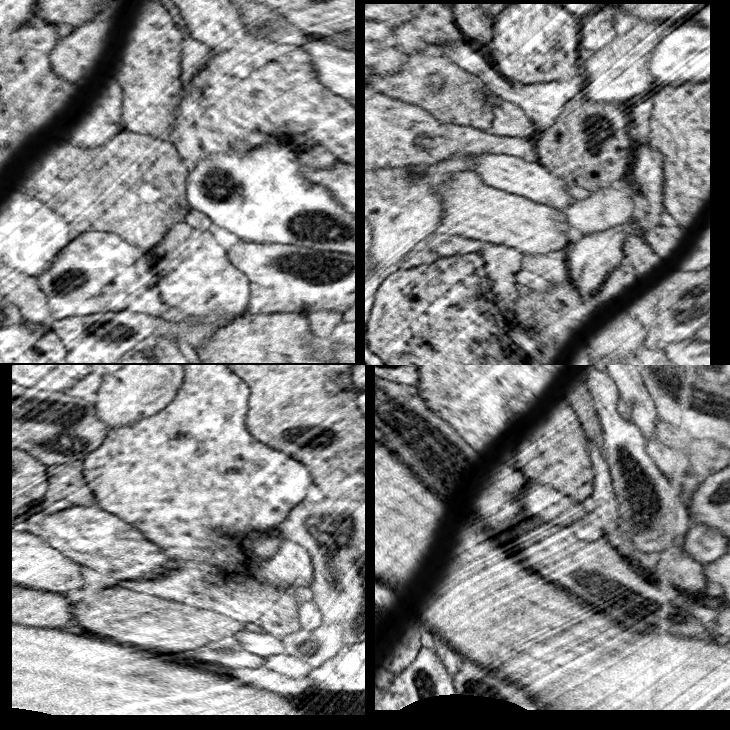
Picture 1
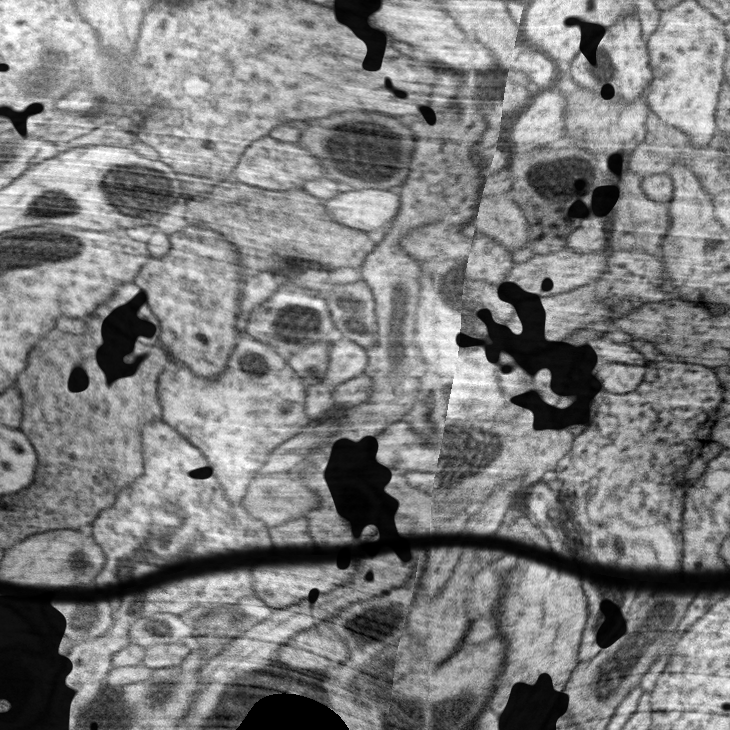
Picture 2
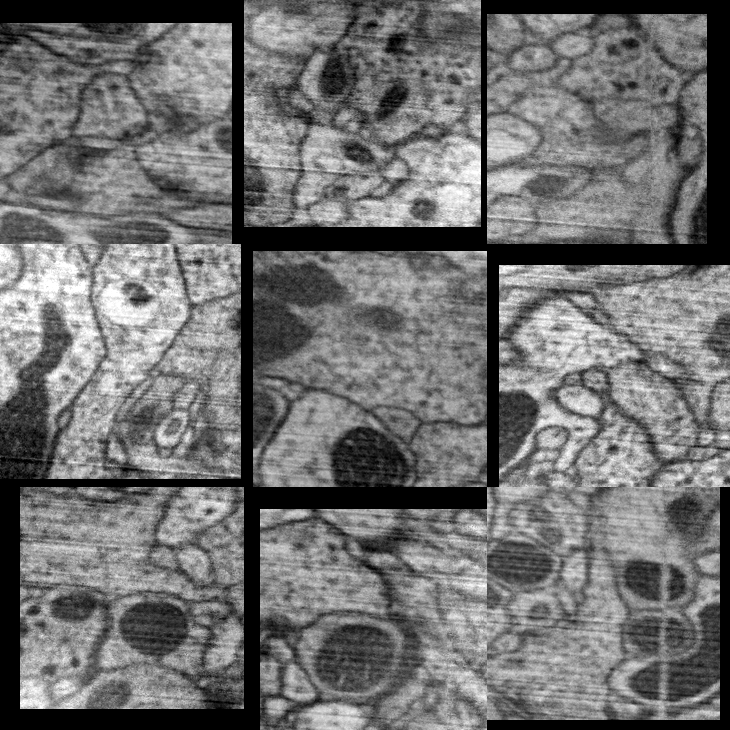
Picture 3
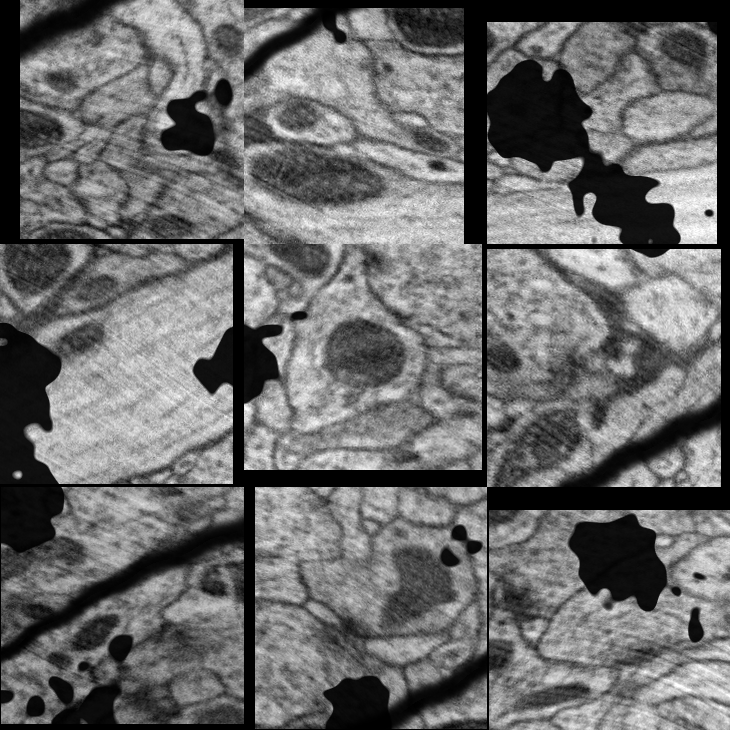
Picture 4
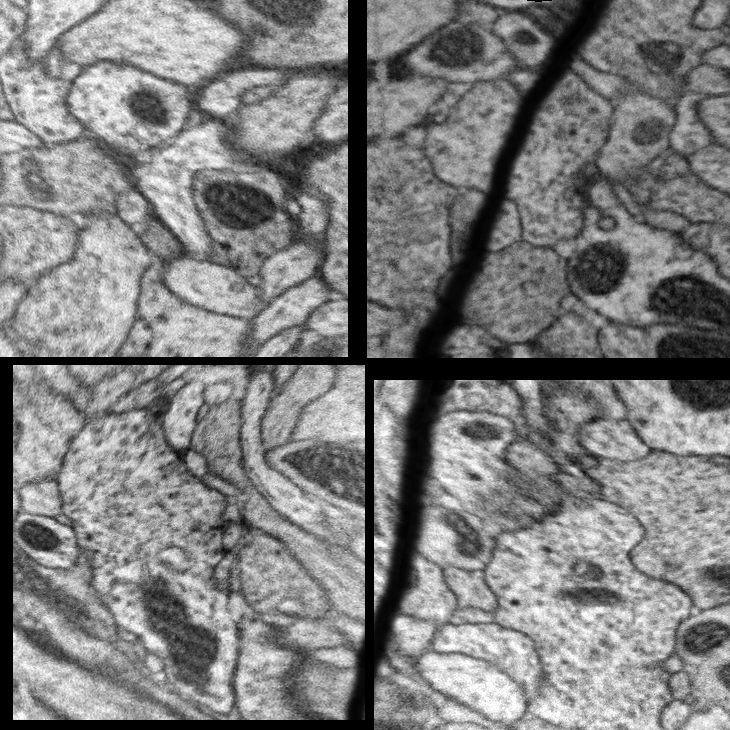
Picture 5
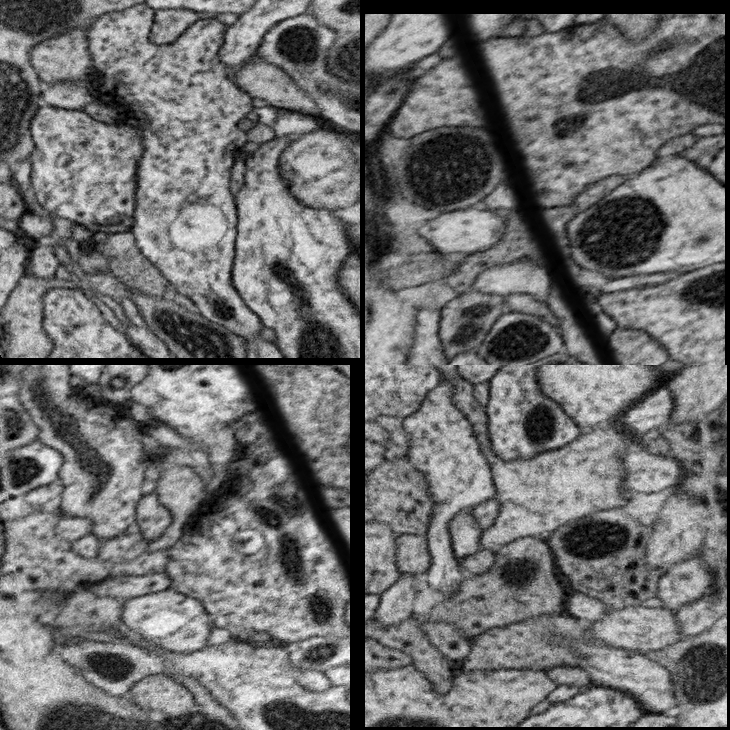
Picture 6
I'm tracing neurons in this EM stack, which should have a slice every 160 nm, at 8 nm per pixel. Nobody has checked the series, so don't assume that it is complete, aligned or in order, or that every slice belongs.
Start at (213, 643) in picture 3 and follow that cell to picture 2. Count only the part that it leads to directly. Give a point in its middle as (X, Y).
(687, 55)

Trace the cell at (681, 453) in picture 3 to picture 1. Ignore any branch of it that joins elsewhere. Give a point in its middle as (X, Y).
(501, 260)

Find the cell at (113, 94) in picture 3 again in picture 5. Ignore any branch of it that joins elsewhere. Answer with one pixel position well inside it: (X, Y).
(622, 442)

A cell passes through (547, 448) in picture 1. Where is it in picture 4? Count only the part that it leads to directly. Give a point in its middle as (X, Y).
(196, 207)

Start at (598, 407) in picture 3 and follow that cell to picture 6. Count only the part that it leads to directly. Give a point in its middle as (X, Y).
(284, 0)

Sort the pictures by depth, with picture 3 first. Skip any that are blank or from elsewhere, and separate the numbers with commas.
3, 6, 2, 5, 1, 4

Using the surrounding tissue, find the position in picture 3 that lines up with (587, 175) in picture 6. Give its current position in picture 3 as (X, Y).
(406, 407)

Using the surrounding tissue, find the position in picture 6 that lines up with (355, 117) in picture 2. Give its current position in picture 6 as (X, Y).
(452, 138)

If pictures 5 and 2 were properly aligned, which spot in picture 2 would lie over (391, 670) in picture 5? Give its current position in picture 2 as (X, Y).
(405, 587)

